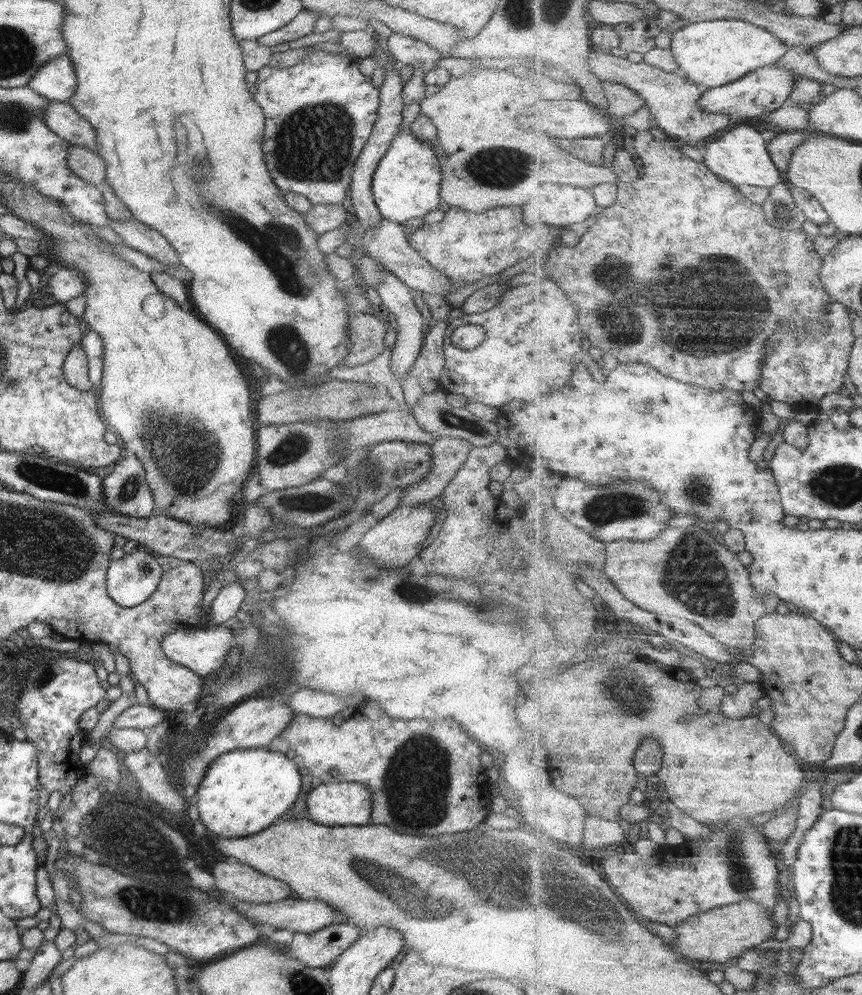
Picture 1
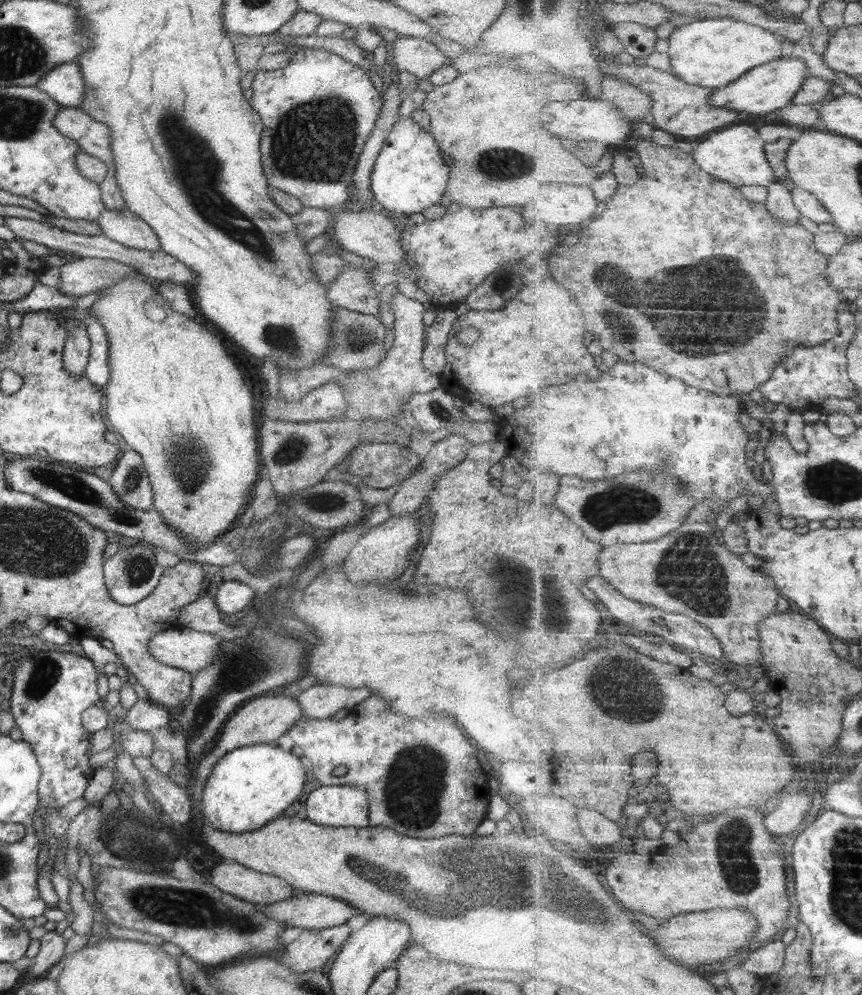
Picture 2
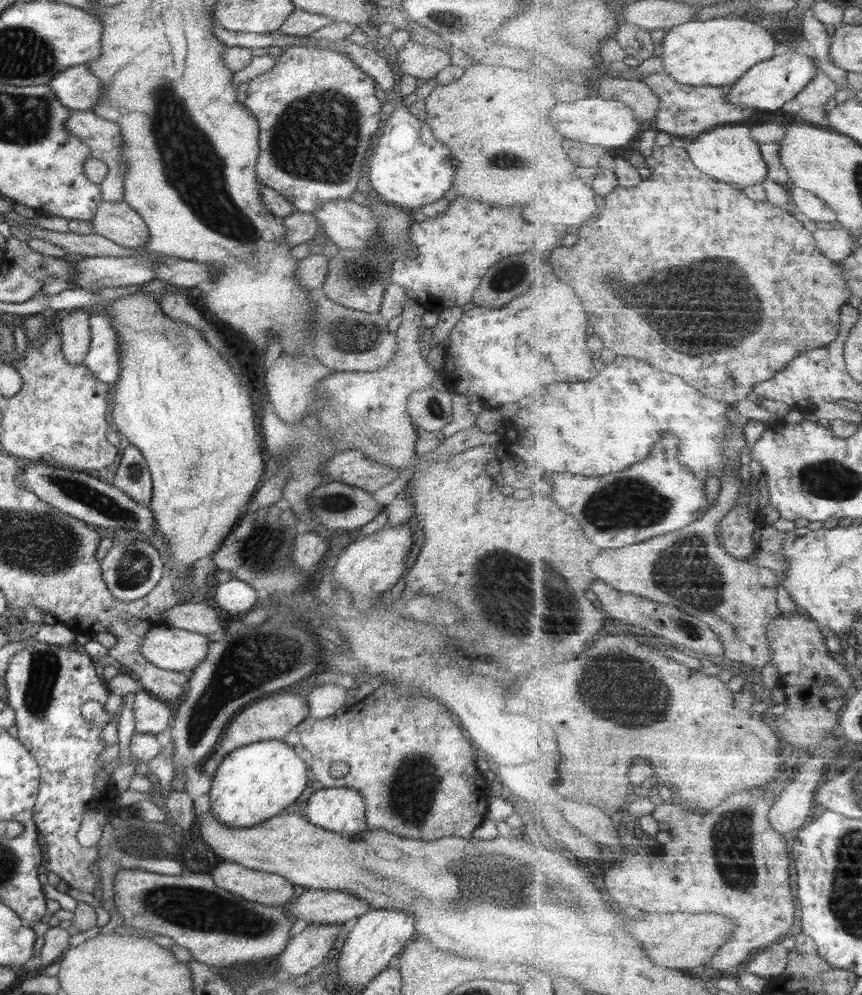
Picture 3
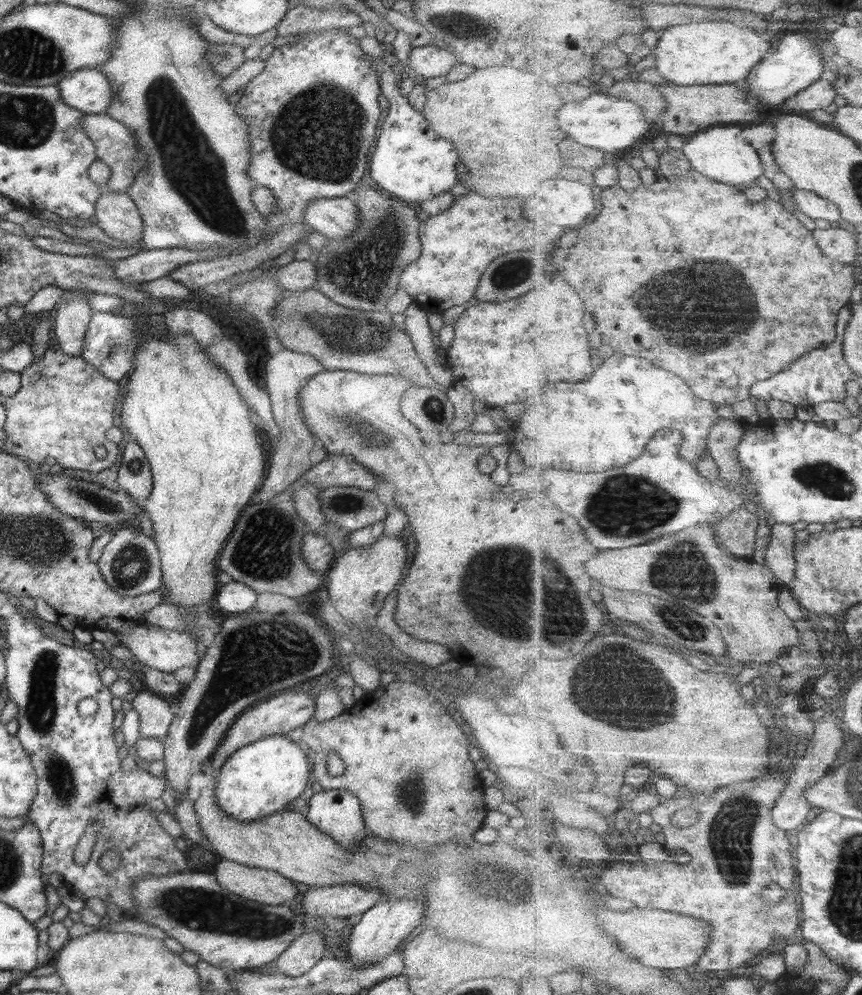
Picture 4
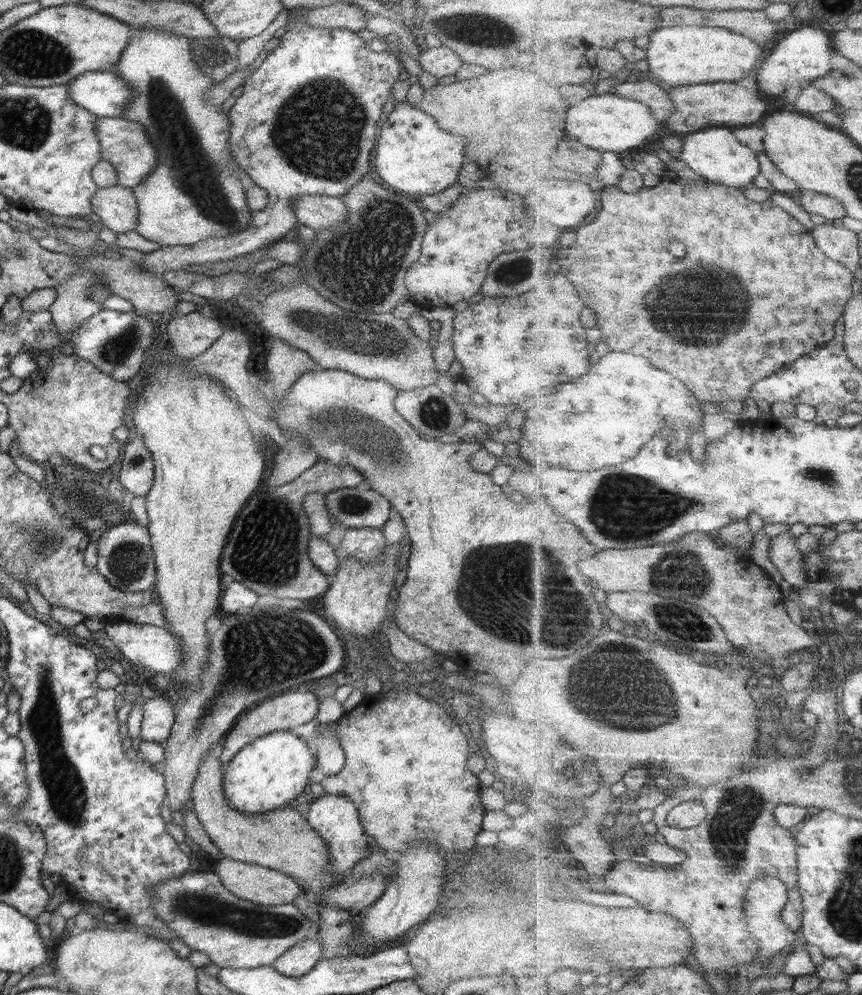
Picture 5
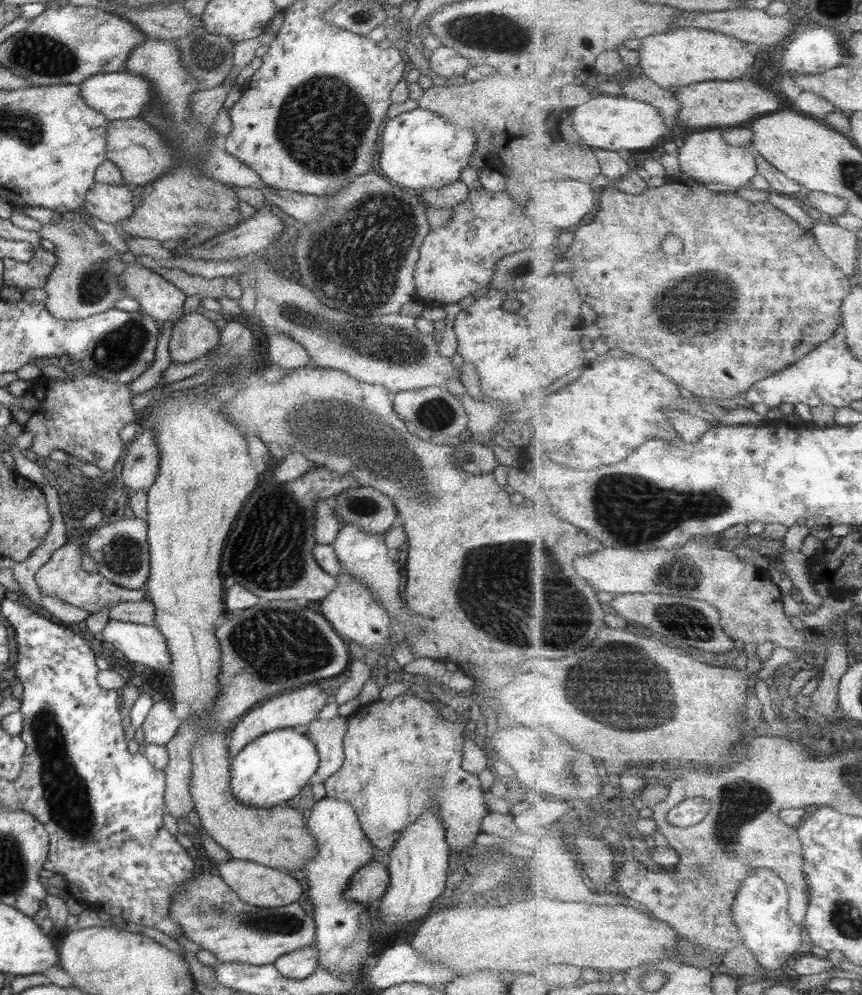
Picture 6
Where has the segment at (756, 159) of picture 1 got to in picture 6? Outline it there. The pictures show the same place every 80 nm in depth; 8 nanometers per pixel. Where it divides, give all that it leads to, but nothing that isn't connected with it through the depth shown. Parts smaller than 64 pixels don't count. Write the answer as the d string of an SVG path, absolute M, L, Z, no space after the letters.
M720 129L691 134L689 140L679 148L678 161L681 175L685 175L698 183L721 183L732 190L748 188L755 176L759 174L756 154L748 148L728 143Z

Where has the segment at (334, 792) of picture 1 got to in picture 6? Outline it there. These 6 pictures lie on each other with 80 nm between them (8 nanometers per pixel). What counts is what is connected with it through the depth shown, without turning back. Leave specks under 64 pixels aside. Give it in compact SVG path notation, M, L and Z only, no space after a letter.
M323 797L315 801L306 821L306 828L310 832L312 839L315 840L315 857L307 861L303 867L306 874L308 888L308 898L313 905L311 916L315 923L314 945L318 950L319 967L326 968L328 971L337 973L342 977L356 979L360 975L362 966L366 963L365 959L373 957L375 943L373 936L377 930L375 925L368 918L368 910L362 904L344 898L342 894L349 886L349 880L357 869L366 866L371 860L378 856L375 848L369 844L367 837L363 834L359 821L357 820L353 807L344 800Z

